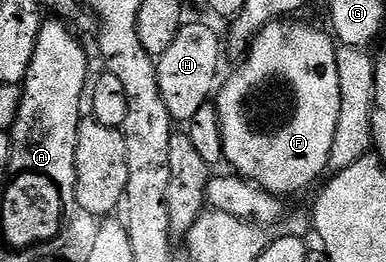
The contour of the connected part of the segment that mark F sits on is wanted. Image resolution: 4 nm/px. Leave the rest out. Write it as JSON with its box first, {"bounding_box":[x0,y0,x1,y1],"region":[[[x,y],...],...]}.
{"bounding_box":[215,20,341,196],"region":[[[282,20],[273,22],[269,26],[264,26],[257,34],[257,39],[249,47],[248,54],[240,59],[241,67],[224,82],[216,91],[215,105],[219,112],[219,120],[223,128],[223,148],[225,149],[225,162],[240,177],[257,183],[267,192],[278,196],[285,194],[297,194],[300,190],[305,190],[321,173],[329,170],[329,157],[331,156],[331,144],[335,144],[335,128],[339,128],[339,112],[341,111],[341,81],[339,80],[339,64],[337,63],[338,43],[334,41],[328,33],[316,30],[313,26],[304,26],[297,20]]]}

